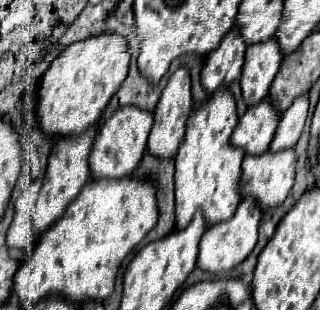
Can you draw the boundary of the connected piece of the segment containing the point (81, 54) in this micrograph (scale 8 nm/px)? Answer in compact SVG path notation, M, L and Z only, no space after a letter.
M102 33L88 37L84 41L76 41L70 47L66 47L50 65L50 69L44 73L37 90L38 101L36 116L39 127L46 135L82 135L88 127L96 125L100 119L106 103L112 99L114 91L118 91L120 83L128 75L128 63L130 63L130 53L128 51L128 41L122 35L116 33Z

